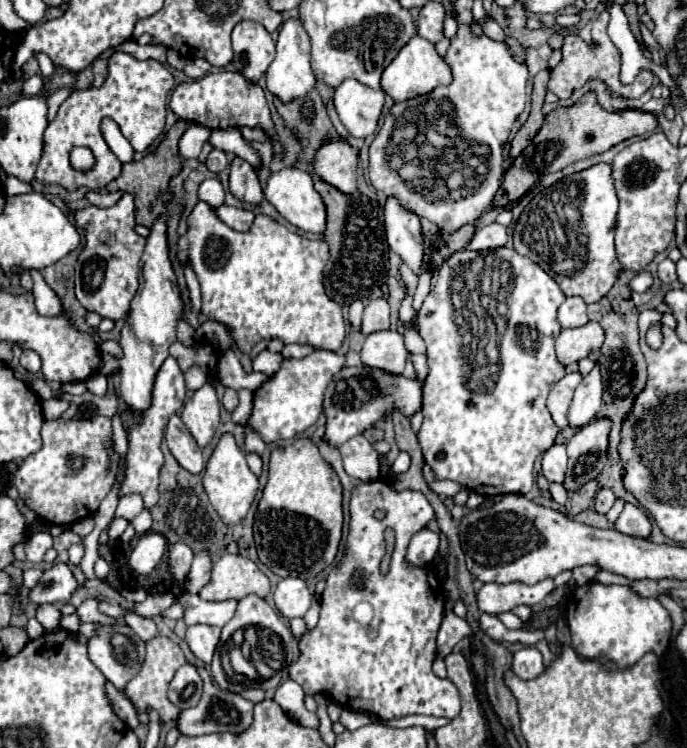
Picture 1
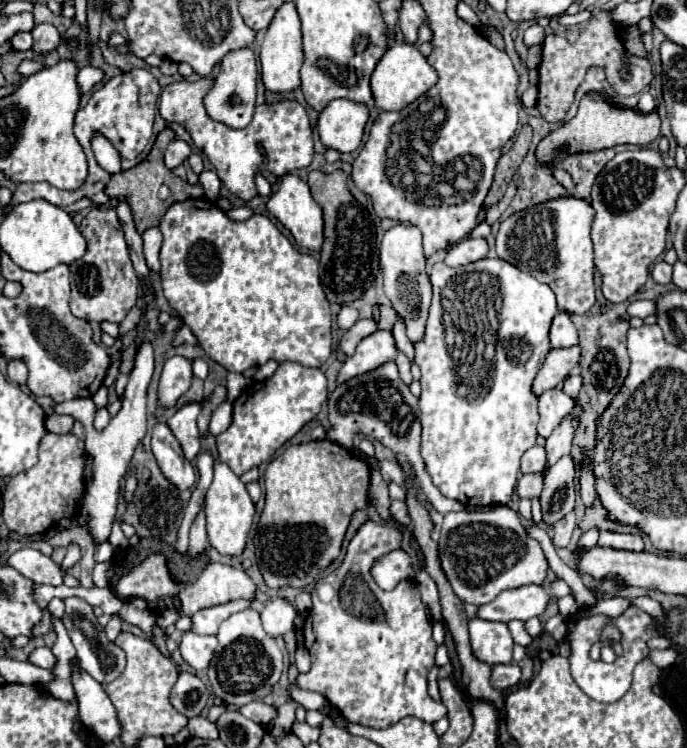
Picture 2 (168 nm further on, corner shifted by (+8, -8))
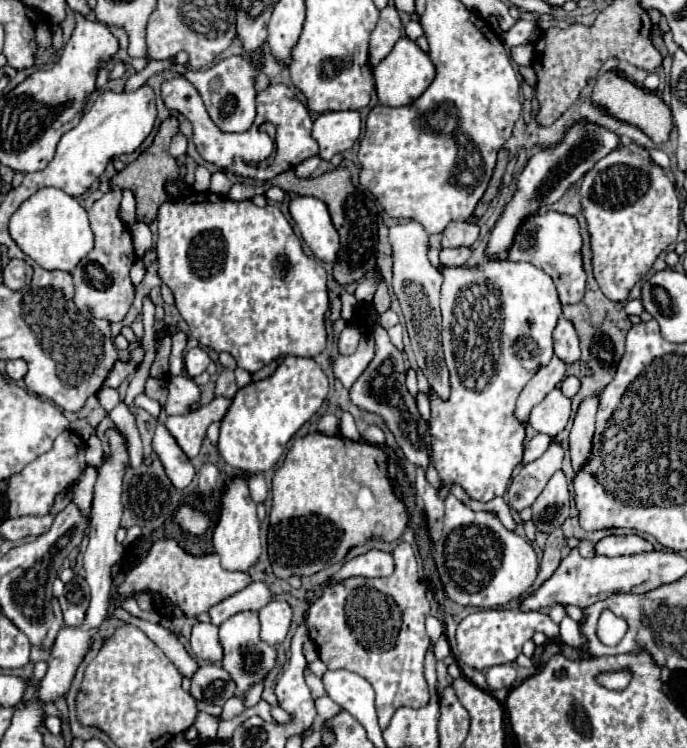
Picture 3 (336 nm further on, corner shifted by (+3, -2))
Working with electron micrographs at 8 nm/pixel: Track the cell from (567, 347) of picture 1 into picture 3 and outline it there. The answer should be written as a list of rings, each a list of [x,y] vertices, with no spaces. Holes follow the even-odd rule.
[[[552,356],[550,364],[540,368],[534,378],[526,384],[526,388],[522,390],[518,404],[516,404],[516,416],[526,424],[528,422],[528,414],[530,410],[552,390],[556,388],[564,376],[566,376],[566,362],[562,362],[558,356]]]

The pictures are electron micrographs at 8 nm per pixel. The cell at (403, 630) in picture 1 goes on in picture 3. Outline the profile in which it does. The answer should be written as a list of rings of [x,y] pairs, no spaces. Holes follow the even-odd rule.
[[[398,546],[394,550],[394,574],[388,578],[350,578],[324,588],[322,596],[310,604],[308,632],[310,640],[318,646],[320,660],[328,670],[350,670],[366,678],[376,692],[376,712],[380,728],[386,730],[394,712],[400,706],[422,708],[430,702],[430,690],[424,678],[424,656],[430,646],[430,636],[424,630],[426,616],[430,614],[430,602],[418,580],[416,558],[412,546]]]

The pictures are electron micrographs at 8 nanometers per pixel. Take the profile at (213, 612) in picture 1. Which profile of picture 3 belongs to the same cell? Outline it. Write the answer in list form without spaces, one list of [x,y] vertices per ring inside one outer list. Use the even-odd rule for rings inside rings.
[[[252,582],[248,584],[244,590],[236,592],[234,596],[218,602],[216,606],[212,606],[208,610],[210,614],[210,624],[220,626],[224,620],[228,620],[230,616],[238,614],[238,612],[246,612],[246,610],[260,610],[262,606],[268,604],[270,600],[270,590],[266,588],[266,584],[262,582]]]

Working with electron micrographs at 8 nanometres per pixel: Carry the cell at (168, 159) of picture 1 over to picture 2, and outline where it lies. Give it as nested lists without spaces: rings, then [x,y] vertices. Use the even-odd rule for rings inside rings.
[[[171,128],[161,130],[161,132],[157,134],[157,144],[153,146],[151,154],[149,154],[141,164],[133,166],[131,170],[113,174],[111,180],[109,180],[109,184],[107,184],[107,188],[105,188],[105,194],[107,194],[109,198],[119,198],[119,200],[123,200],[123,202],[127,202],[127,204],[131,206],[133,220],[135,220],[135,226],[137,226],[139,232],[145,232],[147,228],[157,226],[159,220],[161,220],[161,216],[165,214],[165,210],[171,206],[171,202],[175,202],[175,194],[171,194],[169,200],[159,200],[159,198],[157,198],[157,190],[159,190],[163,184],[167,184],[167,186],[171,188],[171,192],[179,192],[179,200],[201,198],[201,196],[203,196],[203,192],[189,192],[189,190],[193,190],[193,186],[189,186],[189,184],[183,186],[183,182],[181,182],[179,178],[175,178],[175,174],[171,174],[171,170],[163,164],[163,150],[167,148],[167,144],[169,144],[173,138],[175,138],[175,134],[173,134]]]

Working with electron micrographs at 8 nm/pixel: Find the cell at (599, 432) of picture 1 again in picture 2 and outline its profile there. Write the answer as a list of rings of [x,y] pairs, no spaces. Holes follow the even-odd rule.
[[[563,456],[545,476],[541,492],[543,524],[553,526],[557,520],[567,516],[575,506],[575,462],[571,456]]]

